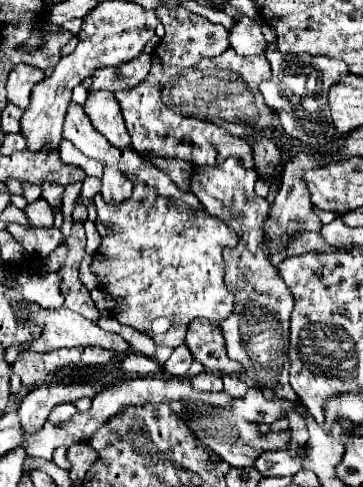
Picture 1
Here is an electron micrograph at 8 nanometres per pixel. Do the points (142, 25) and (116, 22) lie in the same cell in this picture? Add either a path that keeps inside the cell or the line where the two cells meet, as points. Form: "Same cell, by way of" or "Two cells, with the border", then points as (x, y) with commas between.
Same cell, by way of (129, 24)

